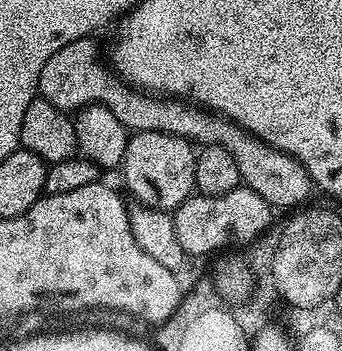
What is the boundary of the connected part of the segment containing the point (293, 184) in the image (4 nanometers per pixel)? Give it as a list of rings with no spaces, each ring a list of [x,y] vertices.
[[[92,36],[80,37],[55,51],[55,55],[43,63],[37,84],[37,92],[43,100],[66,111],[76,111],[85,105],[102,105],[111,111],[111,115],[115,115],[115,119],[119,119],[119,123],[123,123],[126,131],[159,131],[183,137],[201,147],[217,145],[235,159],[243,185],[261,195],[274,210],[293,211],[309,201],[309,192],[314,192],[315,186],[304,167],[291,155],[266,145],[227,117],[211,113],[184,99],[146,95],[142,90],[125,84],[103,60],[103,53],[97,50],[93,40]]]

